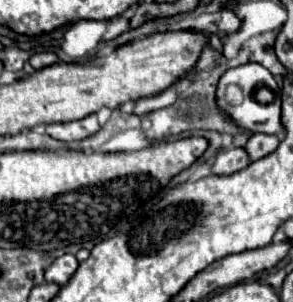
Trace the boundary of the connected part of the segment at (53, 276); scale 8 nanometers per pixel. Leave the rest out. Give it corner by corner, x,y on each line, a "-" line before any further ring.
63,254
63,256
59,256
59,258
47,268
45,280
63,286
63,284
67,284
69,278
75,274
77,266
79,266
79,262
77,262
77,258
75,258
73,254

